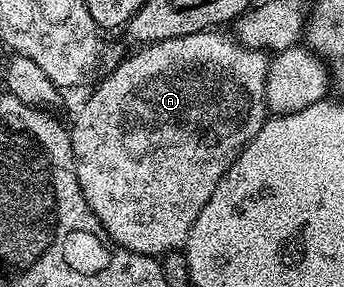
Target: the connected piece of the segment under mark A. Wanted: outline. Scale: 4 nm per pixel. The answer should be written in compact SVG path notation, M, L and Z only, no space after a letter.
M220 29L199 31L173 39L163 39L157 43L149 43L136 49L129 59L124 59L96 88L92 96L80 107L76 120L70 123L72 137L72 156L76 162L78 185L86 197L92 212L102 221L109 240L120 247L139 255L163 257L169 251L180 251L187 244L188 234L198 221L198 213L210 201L210 193L218 185L218 181L230 169L230 165L242 153L242 149L262 129L268 106L266 105L266 73L268 72L269 56L262 51L255 51L236 42L231 34L223 35Z

